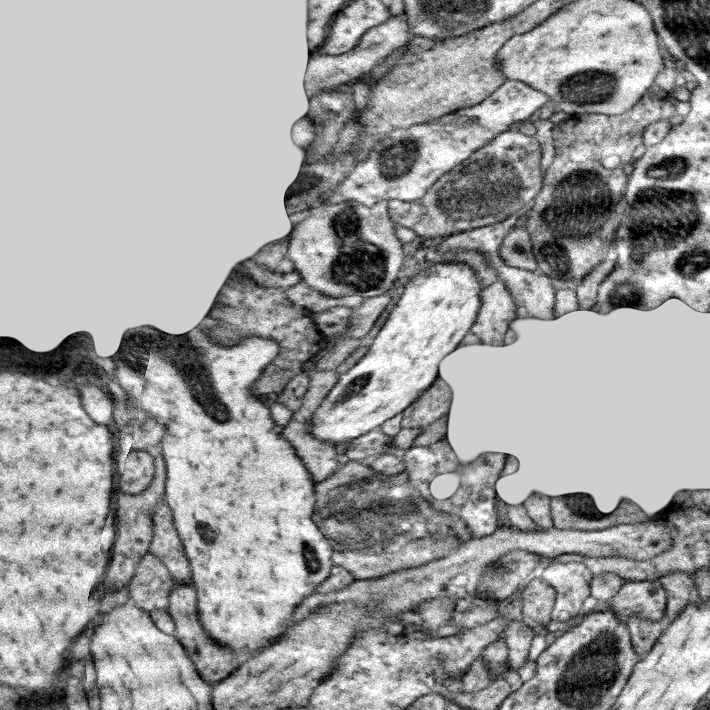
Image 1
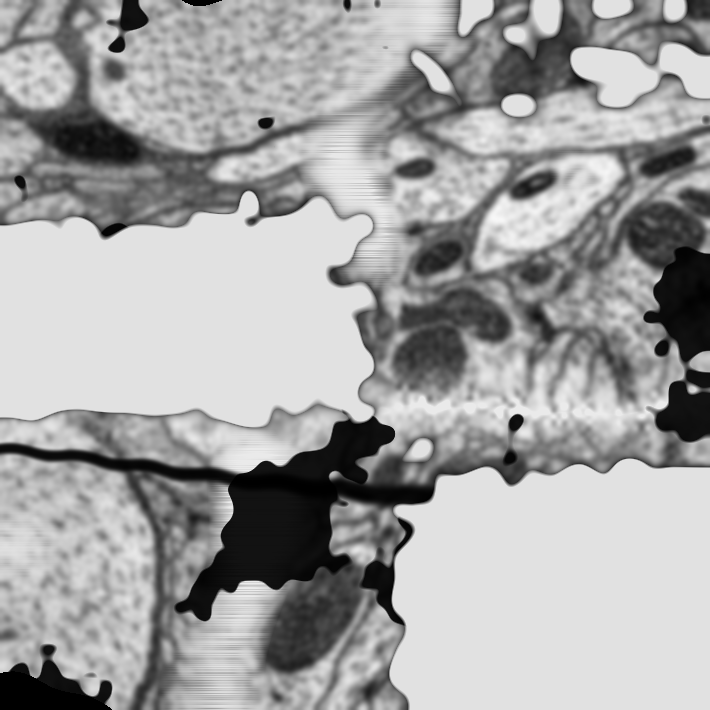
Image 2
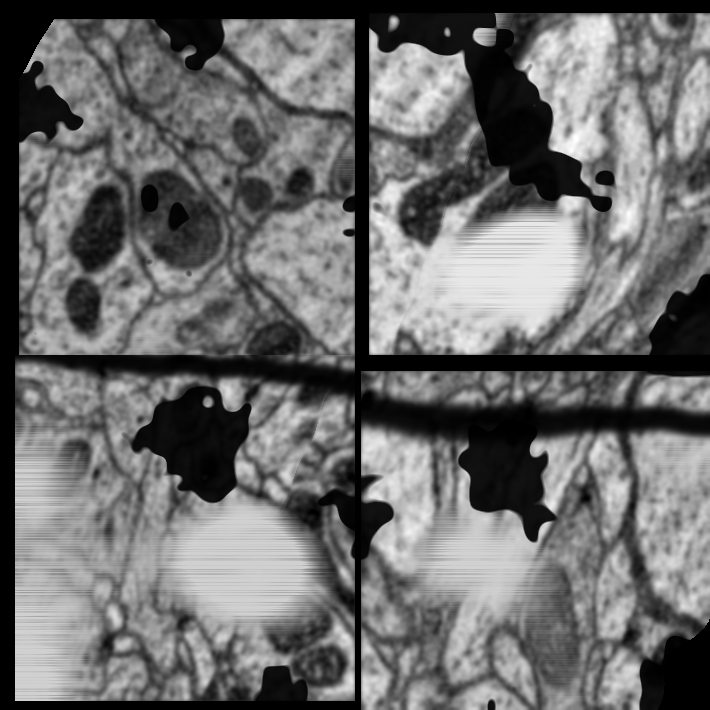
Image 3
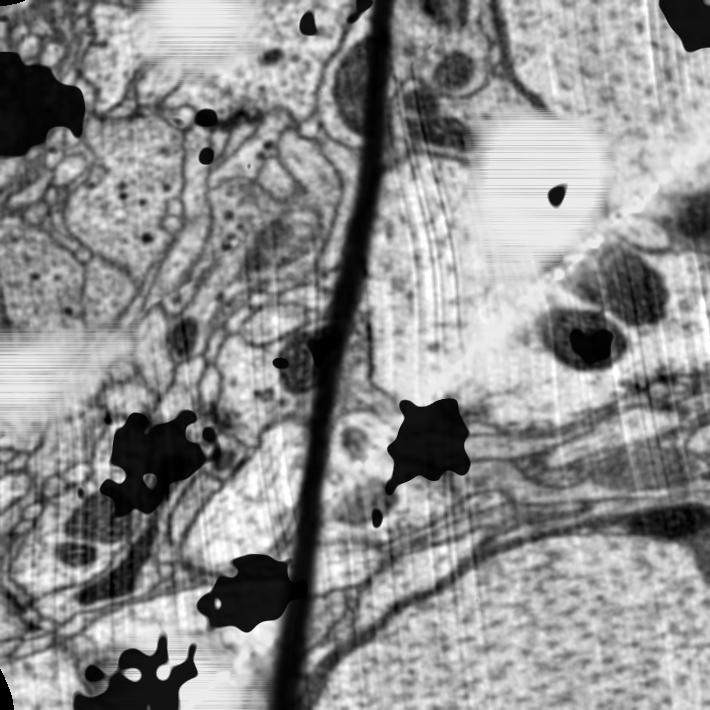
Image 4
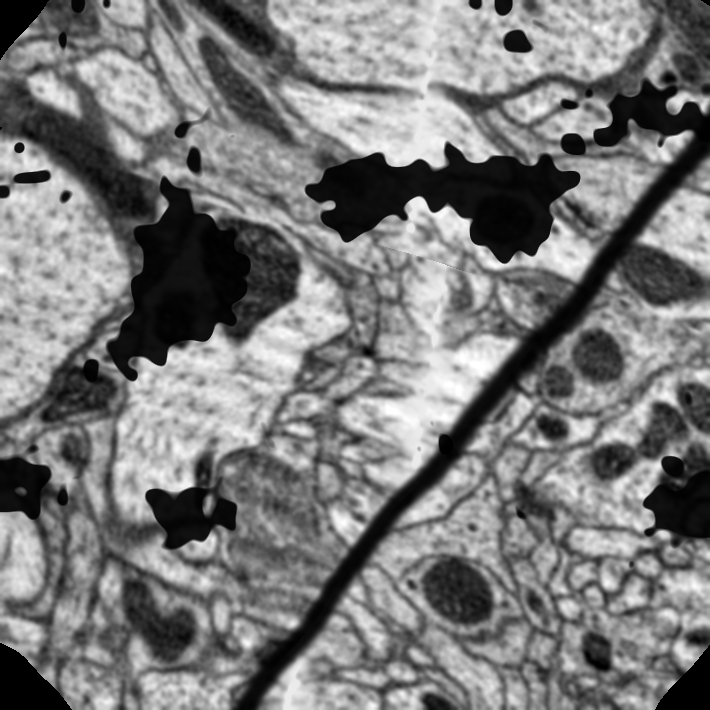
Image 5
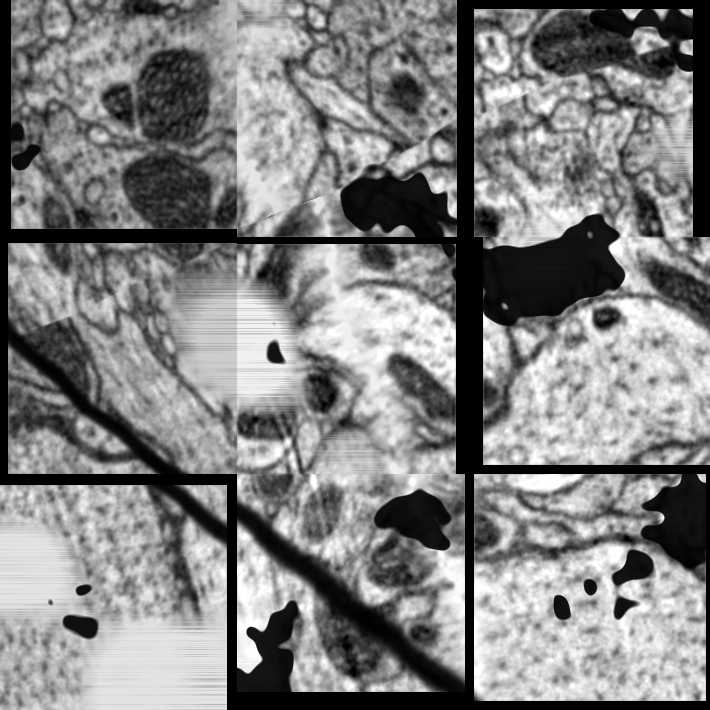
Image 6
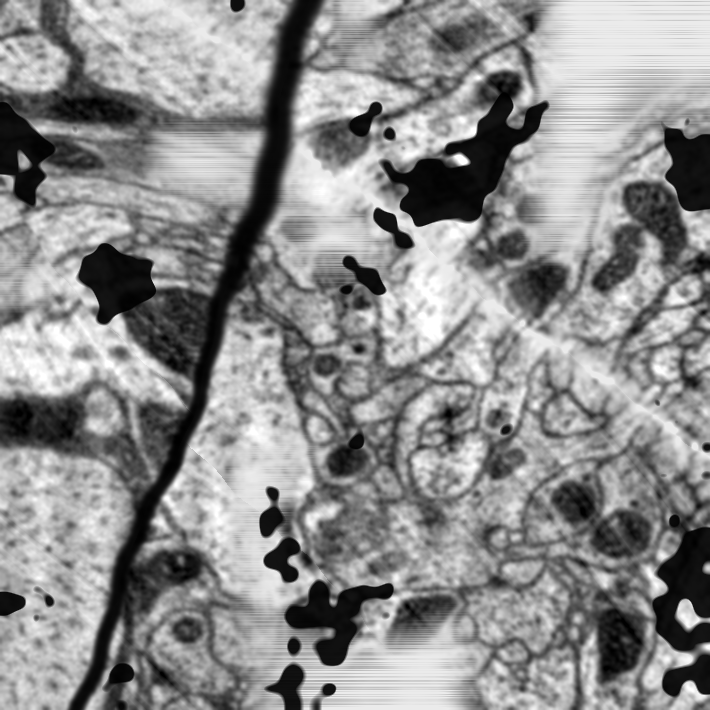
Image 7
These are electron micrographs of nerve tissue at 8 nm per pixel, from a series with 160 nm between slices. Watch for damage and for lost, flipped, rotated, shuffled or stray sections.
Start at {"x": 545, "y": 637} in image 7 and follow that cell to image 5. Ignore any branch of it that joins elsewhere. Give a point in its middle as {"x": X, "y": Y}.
{"x": 340, "y": 650}

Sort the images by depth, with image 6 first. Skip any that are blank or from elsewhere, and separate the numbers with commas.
6, 1, 5, 7, 3, 4, 2

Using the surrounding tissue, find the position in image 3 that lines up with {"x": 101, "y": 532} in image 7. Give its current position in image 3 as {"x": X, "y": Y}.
{"x": 383, "y": 96}

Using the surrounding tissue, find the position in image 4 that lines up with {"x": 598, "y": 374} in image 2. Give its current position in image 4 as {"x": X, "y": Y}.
{"x": 165, "y": 401}

